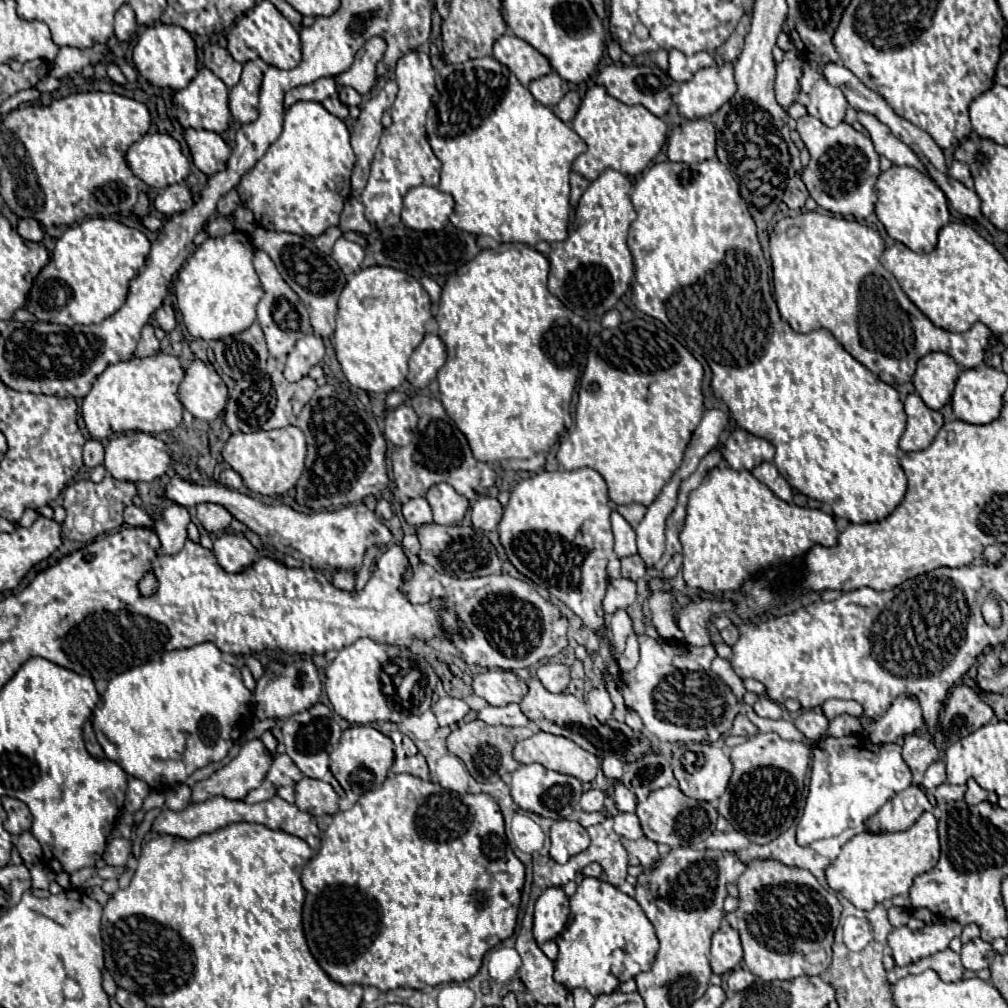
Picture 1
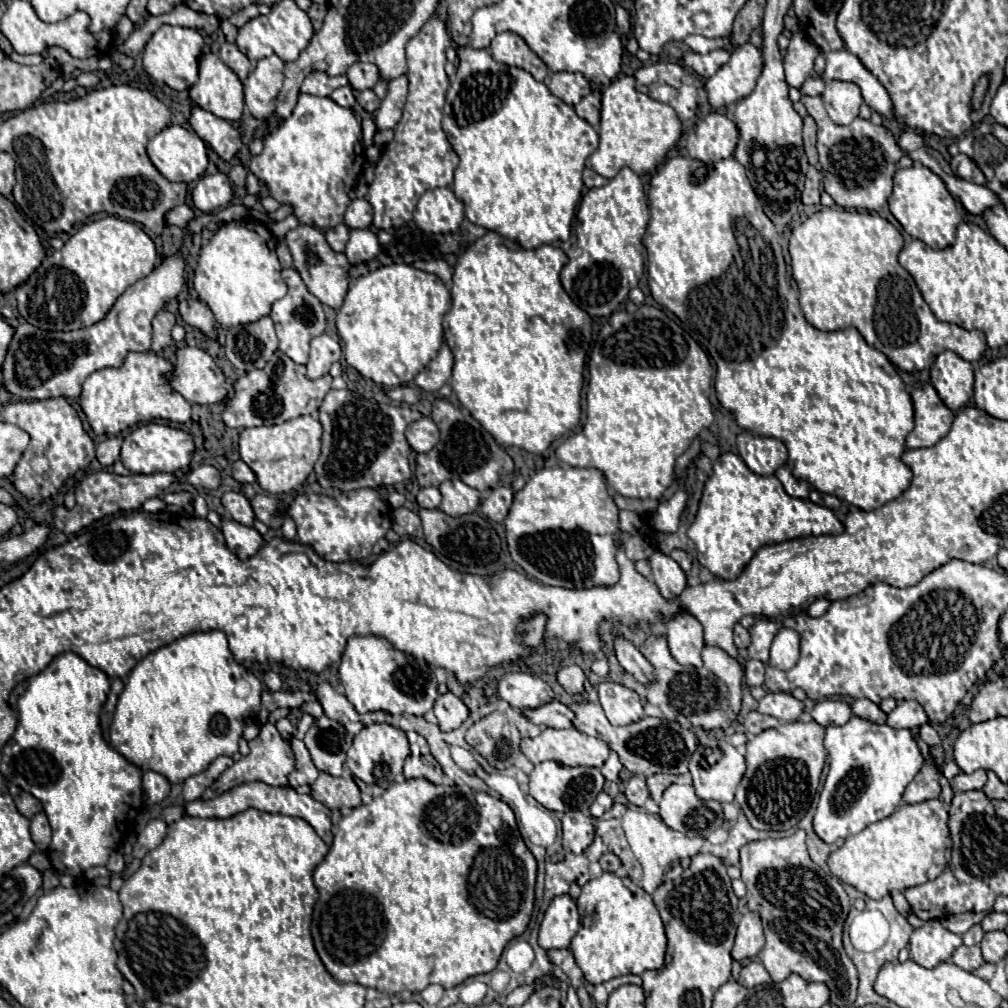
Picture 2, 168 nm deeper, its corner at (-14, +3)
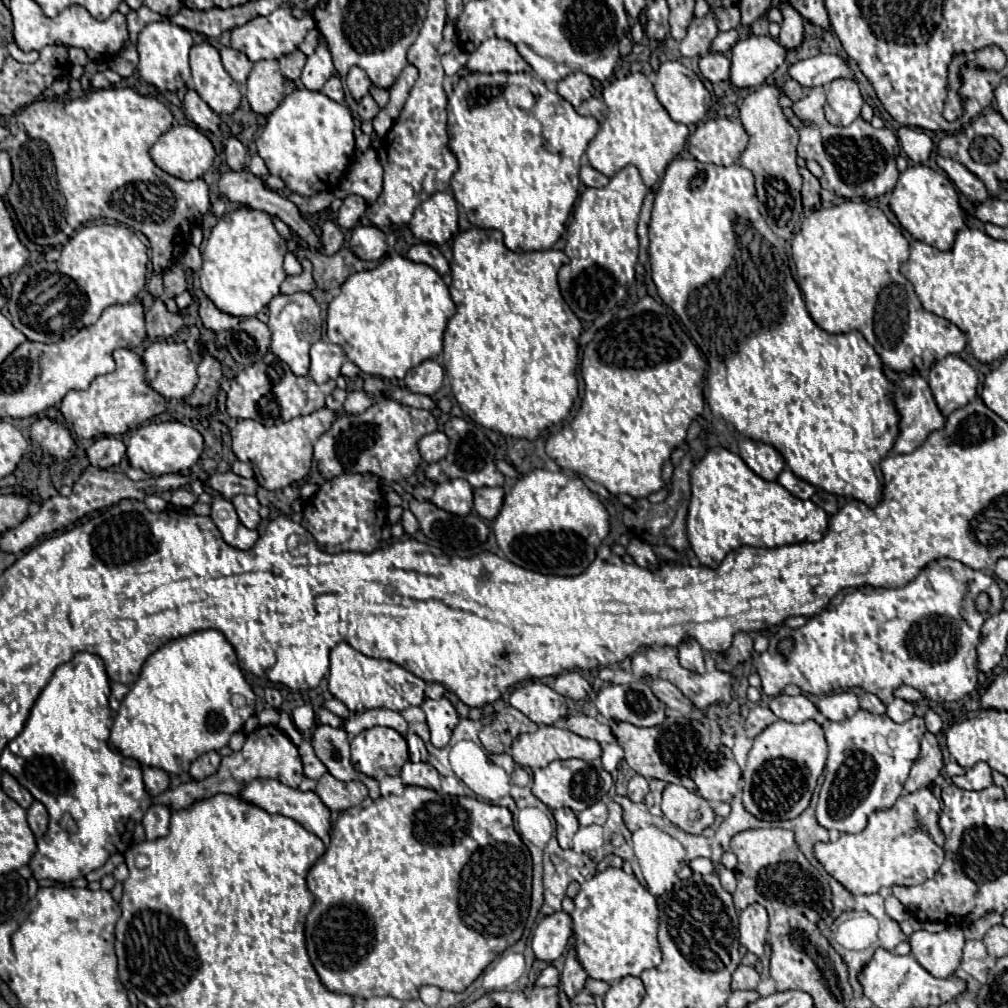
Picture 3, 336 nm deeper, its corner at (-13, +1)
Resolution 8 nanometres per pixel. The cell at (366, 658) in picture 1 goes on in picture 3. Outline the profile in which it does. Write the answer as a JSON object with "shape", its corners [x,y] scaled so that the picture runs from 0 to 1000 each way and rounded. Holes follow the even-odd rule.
{"shape":[[[336,637],[328,645],[328,667],[326,667],[326,685],[338,694],[346,704],[368,704],[368,702],[386,702],[398,706],[406,700],[418,700],[422,694],[424,677],[398,663],[388,655],[366,653],[356,645],[348,643],[344,637]]]}

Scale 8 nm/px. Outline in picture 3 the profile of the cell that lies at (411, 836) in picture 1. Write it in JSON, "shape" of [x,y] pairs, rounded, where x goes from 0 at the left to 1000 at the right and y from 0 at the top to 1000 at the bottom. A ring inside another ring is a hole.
{"shape":[[[404,780],[398,790],[378,790],[370,794],[366,802],[356,802],[352,806],[340,806],[330,821],[328,837],[322,847],[309,859],[305,867],[305,879],[313,889],[313,897],[305,909],[303,931],[307,950],[318,970],[318,974],[328,984],[370,990],[370,988],[390,988],[394,992],[416,990],[416,980],[422,976],[436,978],[438,982],[459,984],[501,940],[509,938],[519,923],[525,909],[527,897],[527,847],[515,827],[509,821],[509,810],[503,802],[485,798],[481,794],[451,790],[451,808],[449,808],[449,790],[438,788],[432,784]]]}

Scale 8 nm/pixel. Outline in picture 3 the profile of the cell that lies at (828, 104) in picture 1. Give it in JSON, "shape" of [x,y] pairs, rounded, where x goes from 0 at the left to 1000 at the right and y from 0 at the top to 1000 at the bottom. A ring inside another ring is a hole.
{"shape":[[[828,79],[820,85],[820,103],[818,115],[826,125],[842,125],[852,117],[856,97],[848,79]]]}

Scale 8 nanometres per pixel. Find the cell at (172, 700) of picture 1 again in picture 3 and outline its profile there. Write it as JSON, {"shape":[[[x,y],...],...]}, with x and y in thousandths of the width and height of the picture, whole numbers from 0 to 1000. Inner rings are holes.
{"shape":[[[197,625],[162,639],[144,655],[136,677],[130,679],[128,688],[116,704],[108,740],[118,748],[136,754],[140,760],[154,760],[168,768],[182,768],[199,748],[209,744],[217,746],[225,740],[229,728],[237,726],[243,714],[251,708],[251,685],[235,659],[231,641],[217,625]]]}

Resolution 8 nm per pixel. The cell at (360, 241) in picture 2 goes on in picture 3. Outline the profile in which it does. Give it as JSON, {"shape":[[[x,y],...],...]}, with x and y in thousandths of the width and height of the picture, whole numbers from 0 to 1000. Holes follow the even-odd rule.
{"shape":[[[352,224],[344,244],[358,258],[376,258],[384,250],[382,232],[372,224]]]}

